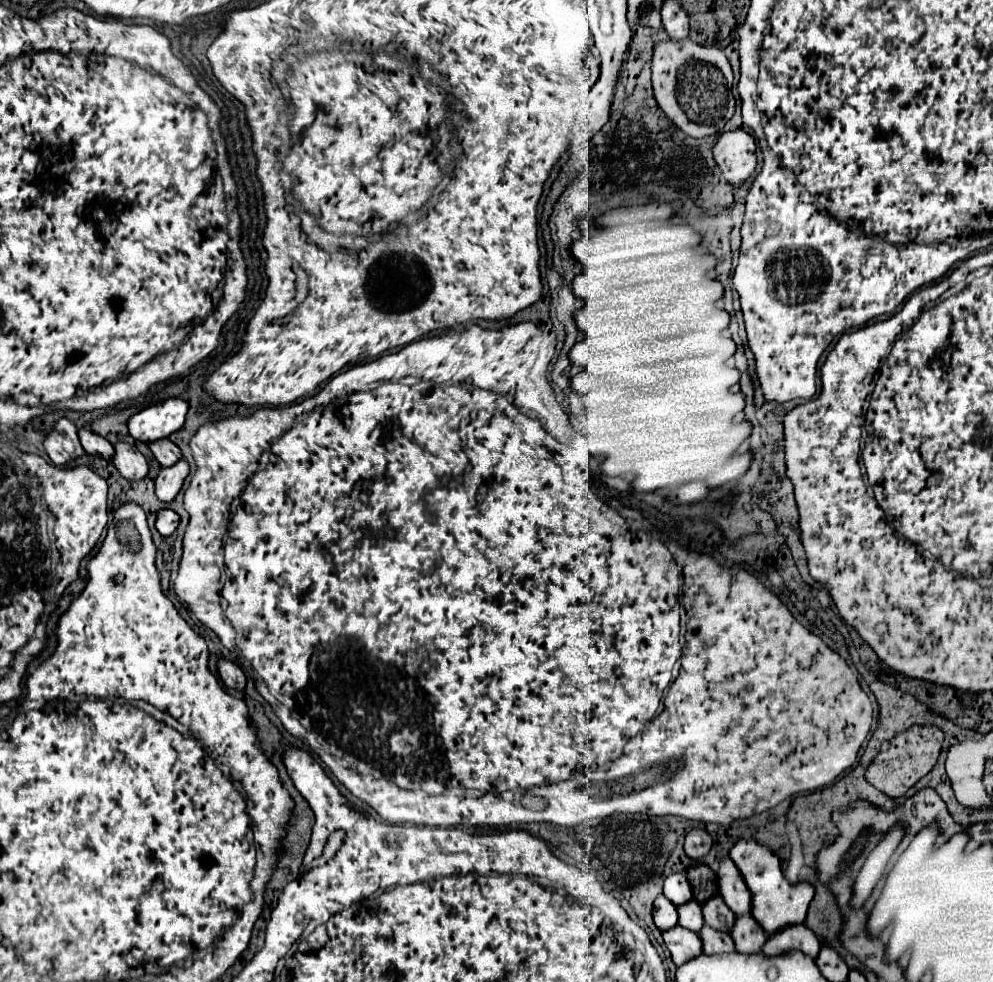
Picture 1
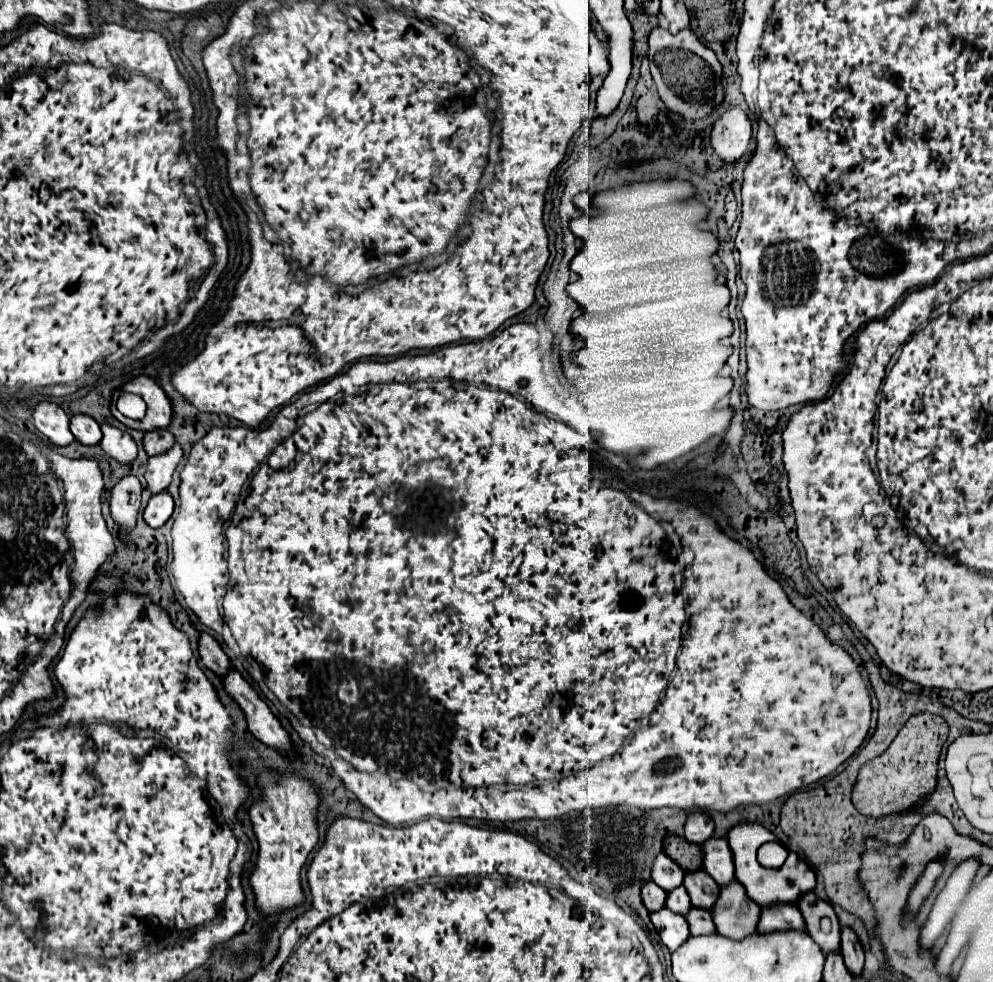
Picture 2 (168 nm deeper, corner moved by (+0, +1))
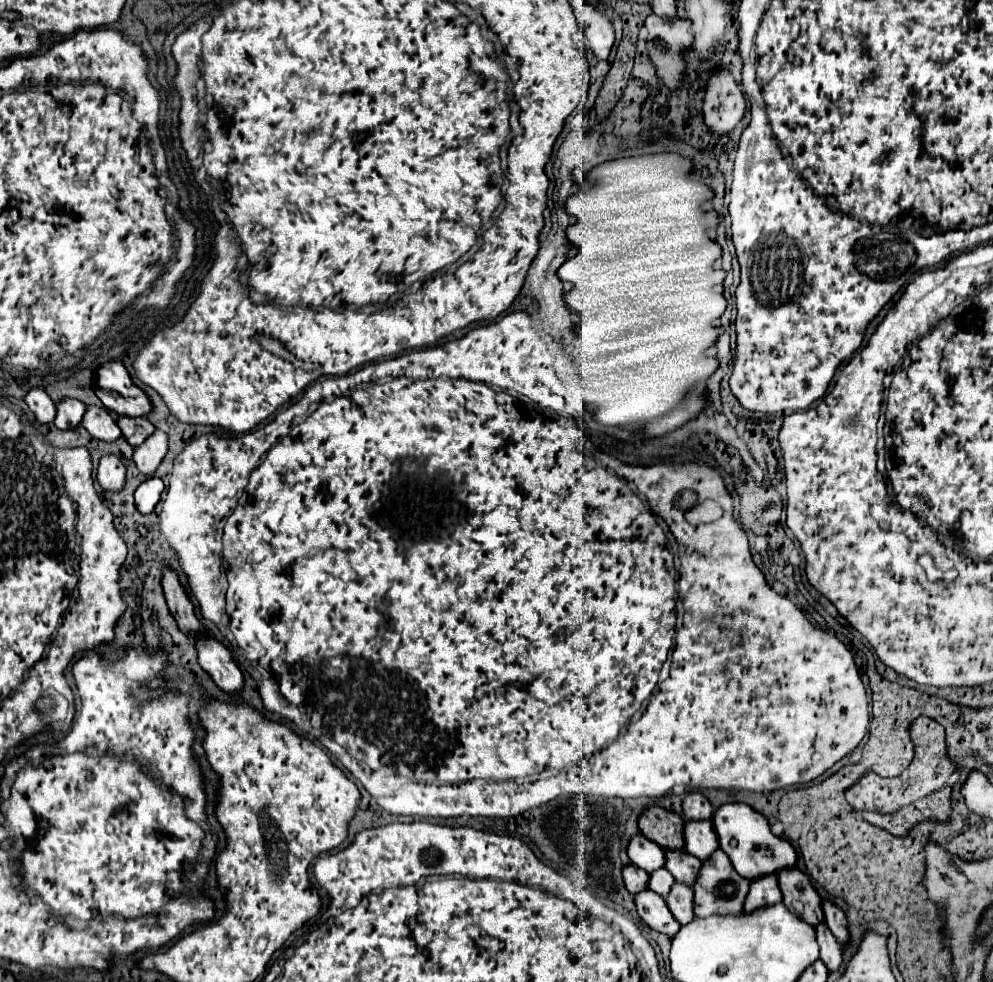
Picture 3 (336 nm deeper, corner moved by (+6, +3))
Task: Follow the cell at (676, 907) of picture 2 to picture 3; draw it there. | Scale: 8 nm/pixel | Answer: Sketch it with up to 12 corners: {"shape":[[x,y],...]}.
{"shape":[[665,867],[649,873],[649,889],[661,897],[671,891],[673,875]]}

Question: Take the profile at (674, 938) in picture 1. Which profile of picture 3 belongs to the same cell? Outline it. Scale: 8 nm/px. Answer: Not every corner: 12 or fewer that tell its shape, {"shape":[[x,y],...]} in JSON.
{"shape":[[649,889],[635,895],[639,917],[673,937],[679,923],[665,899]]}

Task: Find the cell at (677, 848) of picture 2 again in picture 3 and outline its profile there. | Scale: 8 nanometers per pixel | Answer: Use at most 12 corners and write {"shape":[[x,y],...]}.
{"shape":[[663,807],[639,817],[641,833],[663,849],[683,849],[683,819]]}

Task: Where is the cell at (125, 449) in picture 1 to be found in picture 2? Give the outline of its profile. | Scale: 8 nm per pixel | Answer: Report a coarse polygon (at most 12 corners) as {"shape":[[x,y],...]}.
{"shape":[[103,425],[99,447],[117,463],[137,459],[129,433]]}

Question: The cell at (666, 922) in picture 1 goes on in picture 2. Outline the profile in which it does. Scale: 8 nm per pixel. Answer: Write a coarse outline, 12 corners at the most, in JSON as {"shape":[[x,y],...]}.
{"shape":[[653,881],[643,885],[641,897],[649,911],[663,909],[667,893]]}

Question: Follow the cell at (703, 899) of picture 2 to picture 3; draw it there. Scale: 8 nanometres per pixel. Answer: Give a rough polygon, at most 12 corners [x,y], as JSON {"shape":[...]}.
{"shape":[[665,851],[665,869],[693,885],[701,861],[687,851]]}

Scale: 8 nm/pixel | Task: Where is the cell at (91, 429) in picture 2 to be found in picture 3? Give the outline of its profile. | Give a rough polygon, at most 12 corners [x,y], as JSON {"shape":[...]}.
{"shape":[[63,399],[57,405],[55,425],[77,427],[85,405],[79,399]]}

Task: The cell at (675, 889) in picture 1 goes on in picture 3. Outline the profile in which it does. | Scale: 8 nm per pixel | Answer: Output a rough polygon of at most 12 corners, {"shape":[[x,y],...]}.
{"shape":[[641,833],[627,855],[647,873],[665,867],[665,853]]}

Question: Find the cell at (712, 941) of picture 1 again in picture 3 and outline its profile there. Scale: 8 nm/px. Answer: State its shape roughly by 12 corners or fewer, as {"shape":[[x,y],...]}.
{"shape":[[675,881],[665,903],[681,925],[695,919],[693,889]]}

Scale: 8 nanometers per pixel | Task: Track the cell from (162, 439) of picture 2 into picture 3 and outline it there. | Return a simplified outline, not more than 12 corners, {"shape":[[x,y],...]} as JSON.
{"shape":[[119,417],[121,435],[133,447],[155,429],[145,417]]}

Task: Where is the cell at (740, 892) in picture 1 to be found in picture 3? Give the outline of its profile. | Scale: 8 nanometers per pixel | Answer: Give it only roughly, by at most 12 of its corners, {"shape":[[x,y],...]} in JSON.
{"shape":[[711,819],[685,821],[685,851],[707,859],[719,847]]}

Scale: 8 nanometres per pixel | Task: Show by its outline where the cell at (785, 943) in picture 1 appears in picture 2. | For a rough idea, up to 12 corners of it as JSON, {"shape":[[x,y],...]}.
{"shape":[[773,905],[761,911],[759,933],[805,931],[795,905]]}

